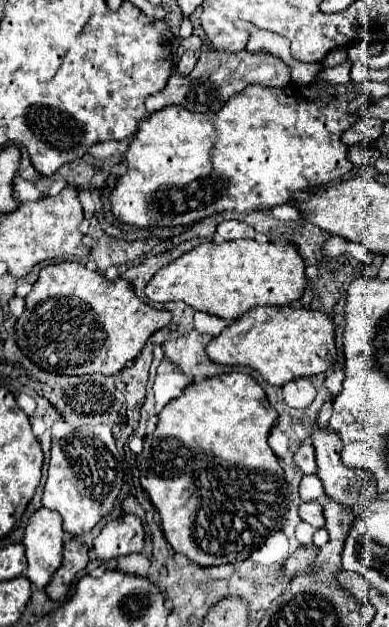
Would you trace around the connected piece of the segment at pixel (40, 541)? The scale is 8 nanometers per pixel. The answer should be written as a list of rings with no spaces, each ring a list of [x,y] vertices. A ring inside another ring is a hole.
[[[45,507],[37,509],[25,527],[23,545],[27,549],[27,577],[43,589],[61,565],[63,553],[61,515]]]

